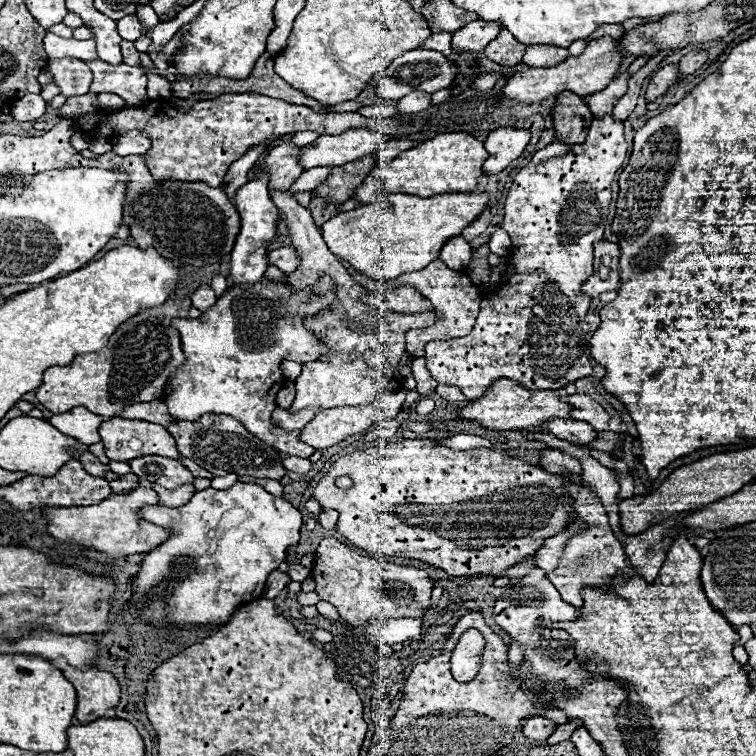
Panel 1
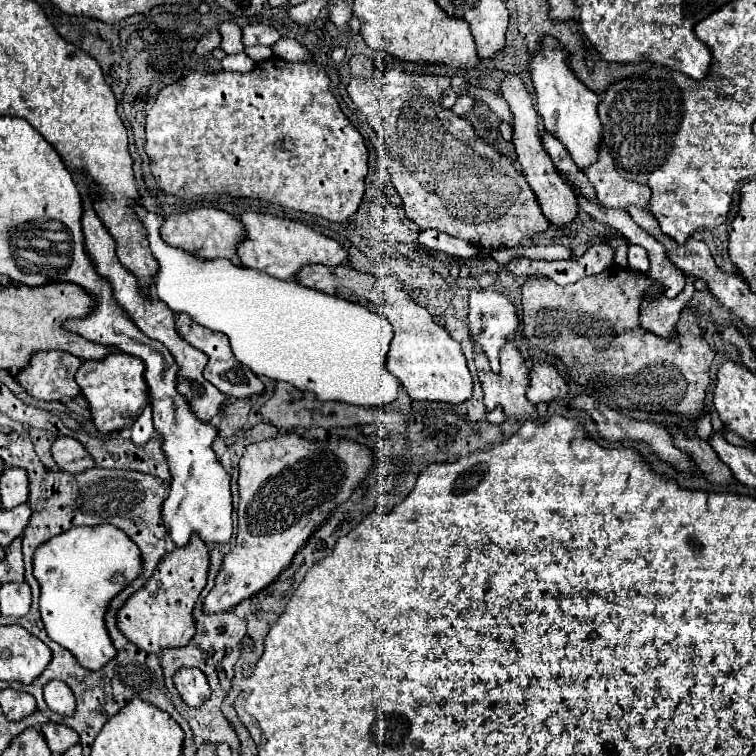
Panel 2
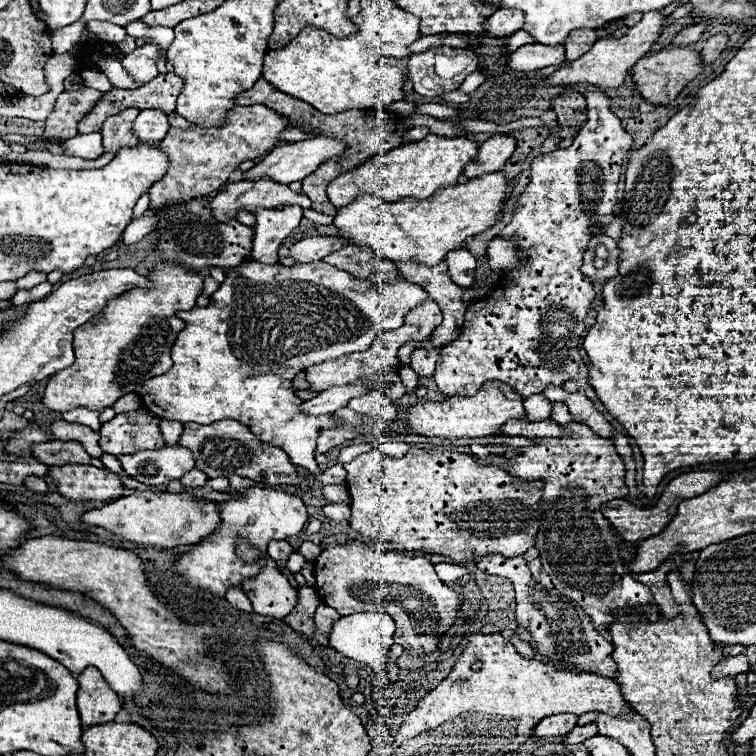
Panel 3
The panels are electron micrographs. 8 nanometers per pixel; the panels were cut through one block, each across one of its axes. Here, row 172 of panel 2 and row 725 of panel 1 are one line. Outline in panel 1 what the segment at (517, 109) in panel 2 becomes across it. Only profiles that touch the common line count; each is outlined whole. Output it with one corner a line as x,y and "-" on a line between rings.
532,716
526,720
522,732
530,740
546,740
546,738
550,738
550,734
554,734
554,726
558,726
558,724
544,716

